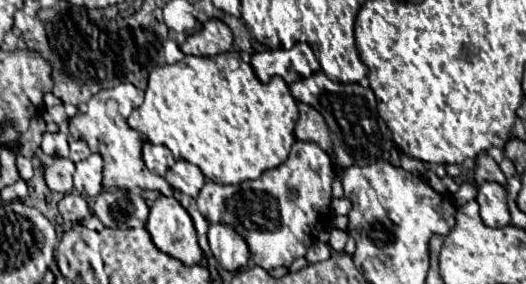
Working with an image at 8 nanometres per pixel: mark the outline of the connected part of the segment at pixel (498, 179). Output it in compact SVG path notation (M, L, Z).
M485 153L477 157L473 175L475 175L475 183L477 183L477 185L481 185L481 183L485 183L485 181L495 181L495 183L505 185L505 175L501 173L499 165L497 165L489 155L485 155Z

